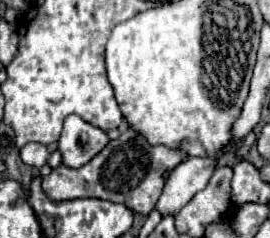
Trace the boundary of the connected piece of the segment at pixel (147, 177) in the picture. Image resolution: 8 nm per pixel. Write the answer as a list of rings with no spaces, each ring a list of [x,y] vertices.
[[[125,128],[125,132],[117,140],[111,140],[85,166],[73,170],[61,164],[55,170],[51,170],[51,174],[43,178],[43,190],[51,200],[57,202],[73,200],[73,198],[101,198],[101,200],[125,204],[129,206],[129,210],[133,210],[133,214],[147,216],[157,204],[157,198],[161,196],[163,190],[161,174],[169,168],[173,170],[183,158],[185,154],[181,150],[171,150],[167,146],[151,148],[141,134],[137,134],[131,128]]]

